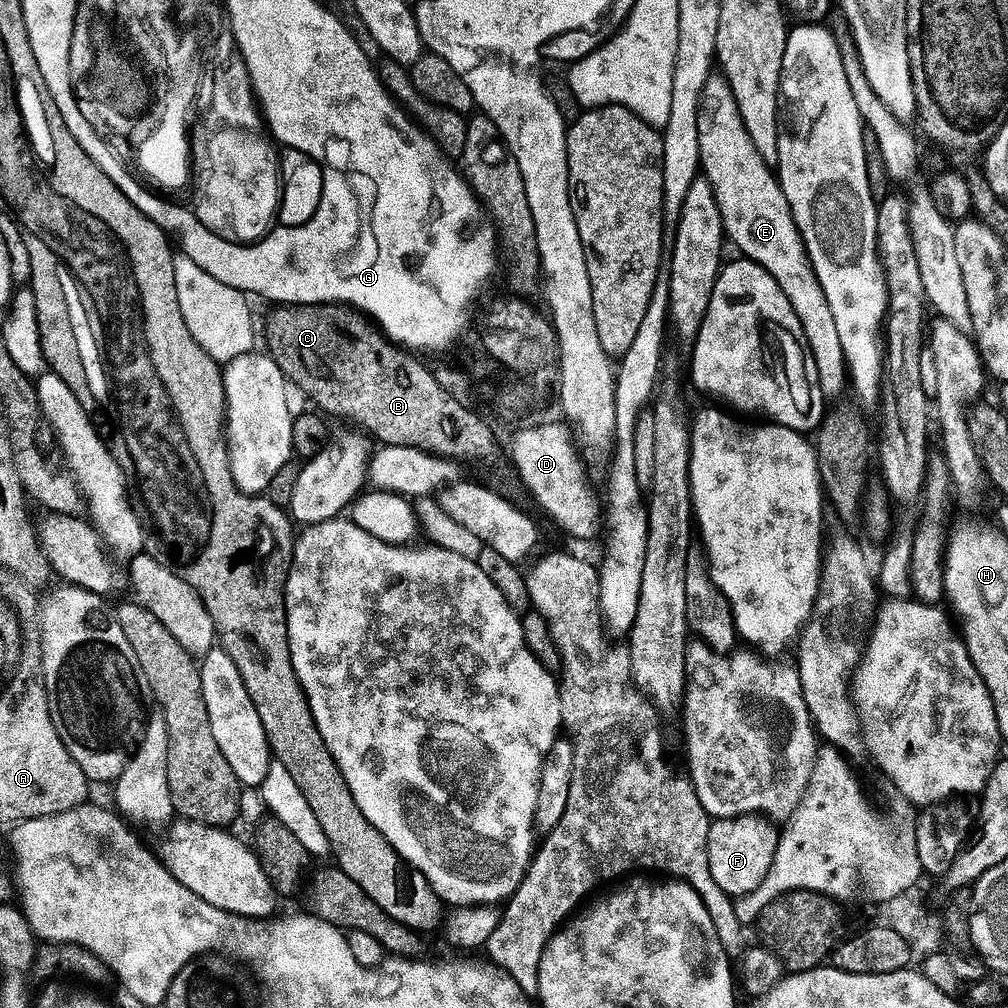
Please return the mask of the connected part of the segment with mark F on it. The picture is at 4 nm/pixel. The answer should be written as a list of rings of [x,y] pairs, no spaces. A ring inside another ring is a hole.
[[[739,816],[733,820],[713,819],[708,853],[710,854],[710,874],[718,882],[718,890],[733,898],[743,898],[754,894],[770,874],[774,866],[776,851],[780,845],[781,833],[775,832],[773,825],[760,816]]]

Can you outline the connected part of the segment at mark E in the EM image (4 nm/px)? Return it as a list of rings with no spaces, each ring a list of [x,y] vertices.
[[[713,74],[701,96],[700,113],[698,114],[698,142],[701,146],[700,167],[703,179],[710,182],[714,190],[714,198],[718,202],[718,210],[722,214],[724,230],[729,241],[732,240],[741,248],[747,259],[764,267],[778,282],[778,286],[786,294],[794,314],[798,316],[804,331],[803,341],[810,353],[811,363],[814,365],[814,376],[818,381],[818,392],[821,397],[840,396],[849,385],[847,364],[844,361],[842,342],[838,338],[838,326],[834,323],[834,314],[826,302],[826,294],[822,286],[812,273],[812,266],[808,262],[808,251],[800,237],[798,226],[792,217],[790,206],[786,202],[786,194],[782,194],[779,179],[773,169],[759,156],[751,141],[750,134],[743,124],[742,114],[739,113],[738,102],[731,92],[723,75]]]

